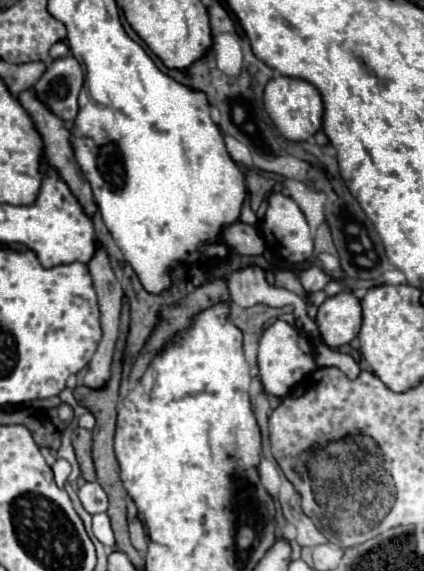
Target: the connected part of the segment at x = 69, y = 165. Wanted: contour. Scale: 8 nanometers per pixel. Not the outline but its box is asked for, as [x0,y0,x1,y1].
[18,88,98,218]

